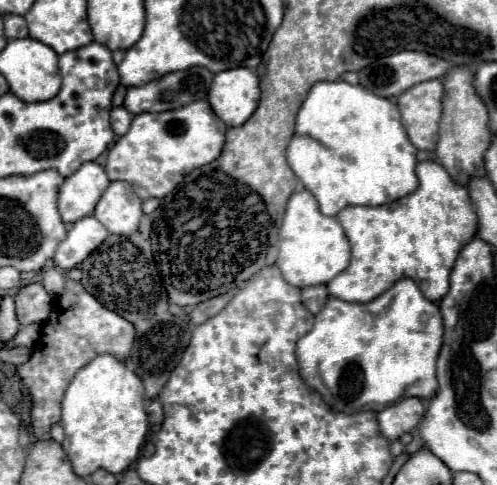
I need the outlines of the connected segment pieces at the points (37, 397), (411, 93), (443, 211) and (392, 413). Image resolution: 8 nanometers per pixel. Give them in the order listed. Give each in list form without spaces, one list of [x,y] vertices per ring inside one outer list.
[[[68,280],[66,292],[54,302],[54,310],[42,328],[42,336],[38,340],[36,350],[32,352],[32,358],[18,368],[18,376],[22,378],[22,382],[28,386],[30,394],[34,396],[32,412],[30,412],[32,414],[32,432],[38,438],[46,438],[50,432],[50,426],[60,422],[60,402],[64,398],[64,392],[66,392],[70,380],[82,366],[86,366],[100,352],[108,352],[108,354],[116,356],[120,362],[126,362],[126,358],[130,356],[132,344],[134,344],[134,326],[128,320],[124,320],[122,316],[118,316],[116,312],[104,308],[92,294],[84,292],[84,288],[80,288],[80,282]]]
[[[428,80],[404,90],[398,96],[402,126],[418,150],[432,152],[436,148],[442,94],[444,90],[440,88],[440,80]]]
[[[434,160],[418,162],[416,166],[418,176],[418,188],[384,206],[346,206],[336,218],[340,220],[350,246],[352,246],[352,260],[350,266],[340,272],[336,278],[328,282],[328,292],[340,300],[346,302],[368,302],[380,296],[380,292],[386,292],[396,280],[400,278],[412,278],[424,292],[424,296],[432,302],[438,302],[448,292],[448,276],[452,270],[452,264],[456,262],[456,256],[460,254],[462,246],[476,234],[476,212],[472,208],[468,190],[454,182],[446,168]]]
[[[404,398],[378,412],[380,432],[388,440],[398,440],[402,434],[412,432],[422,416],[424,416],[422,402],[418,398]]]

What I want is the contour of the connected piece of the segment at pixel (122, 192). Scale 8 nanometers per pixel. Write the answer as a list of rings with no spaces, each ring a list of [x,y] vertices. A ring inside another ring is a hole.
[[[112,182],[96,204],[98,218],[110,234],[130,236],[138,230],[142,216],[142,200],[134,194],[128,182]]]

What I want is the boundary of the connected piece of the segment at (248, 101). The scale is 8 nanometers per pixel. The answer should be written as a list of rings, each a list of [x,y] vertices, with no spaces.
[[[250,68],[224,70],[214,76],[208,92],[212,110],[224,120],[226,126],[240,126],[252,116],[260,100],[258,74]]]

